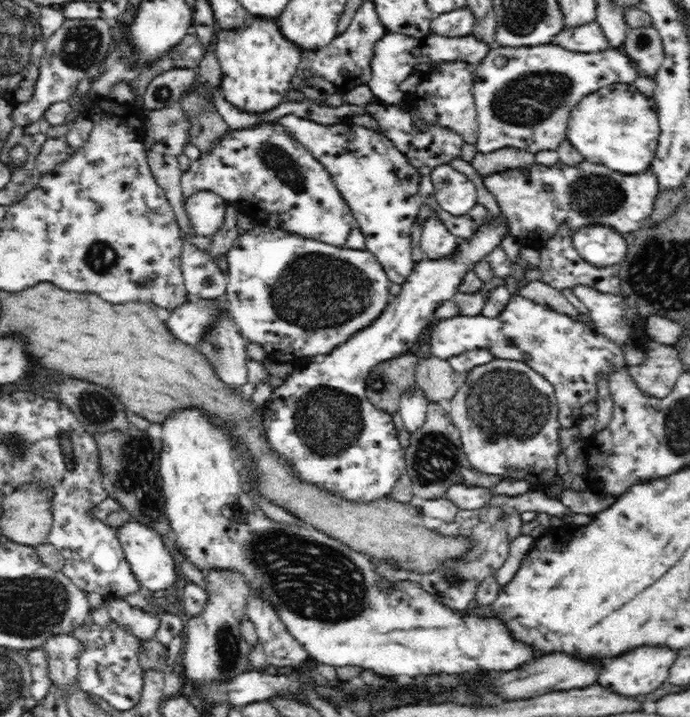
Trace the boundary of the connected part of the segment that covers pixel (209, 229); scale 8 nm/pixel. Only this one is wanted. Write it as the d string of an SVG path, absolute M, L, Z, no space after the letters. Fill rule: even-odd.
M208 190L196 192L185 200L185 213L188 214L193 232L210 236L220 229L225 216L225 200Z

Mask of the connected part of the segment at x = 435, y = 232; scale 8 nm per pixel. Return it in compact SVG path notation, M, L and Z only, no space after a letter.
M435 216L426 219L421 229L421 248L430 260L454 254L458 238Z

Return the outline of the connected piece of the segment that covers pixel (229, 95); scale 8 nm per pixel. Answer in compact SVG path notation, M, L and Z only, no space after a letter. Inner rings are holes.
M248 16L239 28L222 29L222 32L216 32L211 52L220 63L221 93L229 104L241 112L264 113L274 109L283 101L283 94L291 88L292 78L297 74L298 66L302 62L304 50L282 36L276 18Z

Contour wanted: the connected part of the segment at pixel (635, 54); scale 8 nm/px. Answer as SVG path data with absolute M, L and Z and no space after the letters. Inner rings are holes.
M654 27L630 29L622 51L630 57L641 74L652 78L660 68L665 55L661 36Z

